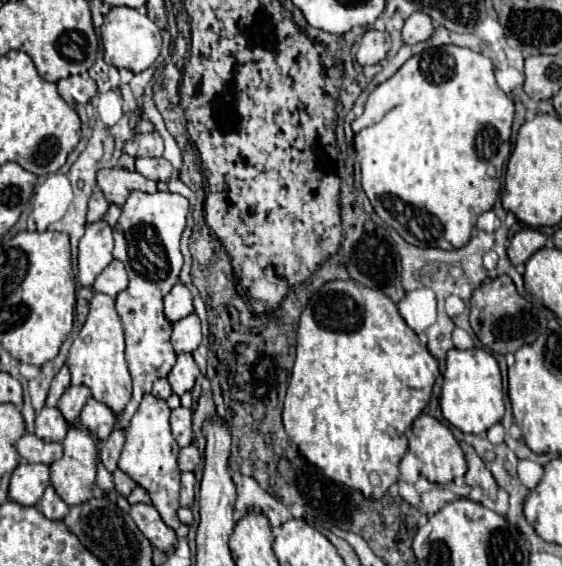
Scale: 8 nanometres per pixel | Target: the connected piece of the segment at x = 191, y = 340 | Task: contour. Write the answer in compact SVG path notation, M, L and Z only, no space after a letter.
M196 313L180 319L180 323L172 325L172 347L176 353L194 353L202 341L200 319Z

